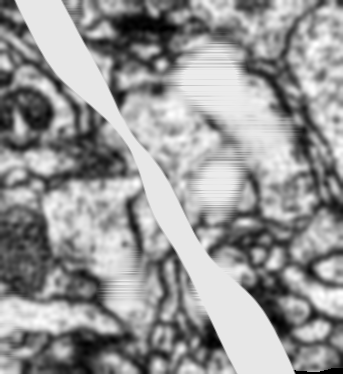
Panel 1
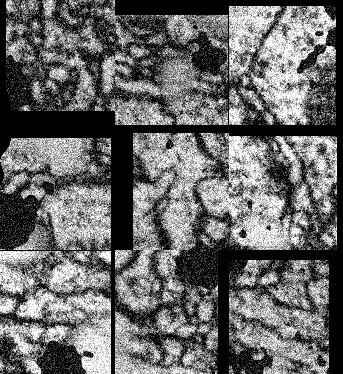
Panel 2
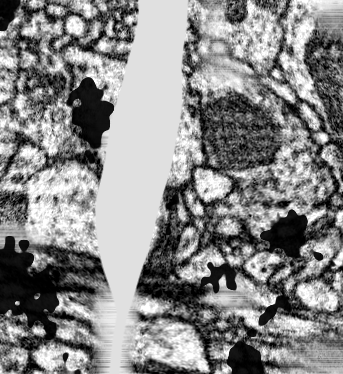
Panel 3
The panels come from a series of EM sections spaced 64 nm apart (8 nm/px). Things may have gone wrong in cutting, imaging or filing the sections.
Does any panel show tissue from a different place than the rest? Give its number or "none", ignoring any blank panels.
none

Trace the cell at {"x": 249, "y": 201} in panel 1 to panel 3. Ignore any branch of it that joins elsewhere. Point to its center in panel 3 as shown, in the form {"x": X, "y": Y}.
{"x": 227, "y": 226}

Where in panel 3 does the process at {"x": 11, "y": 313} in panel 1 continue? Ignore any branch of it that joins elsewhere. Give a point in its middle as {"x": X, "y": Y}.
{"x": 165, "y": 340}

